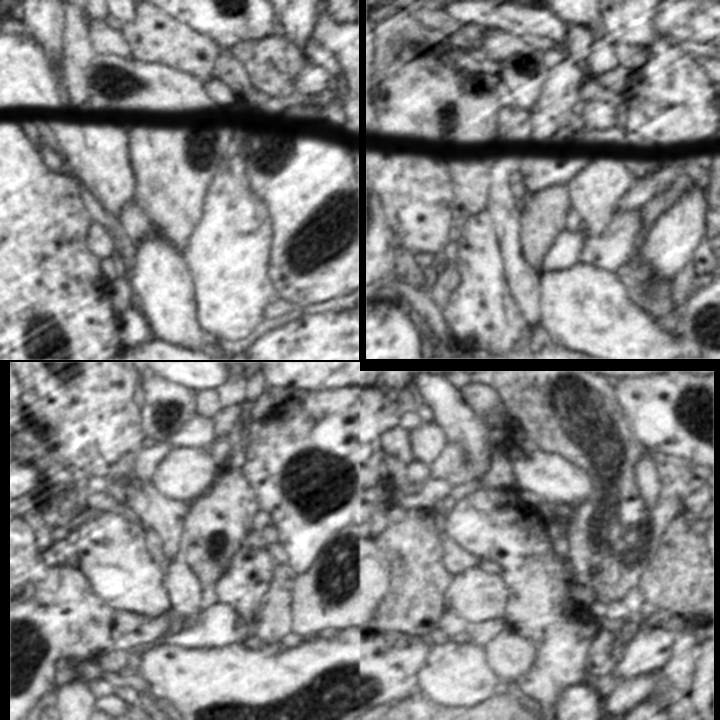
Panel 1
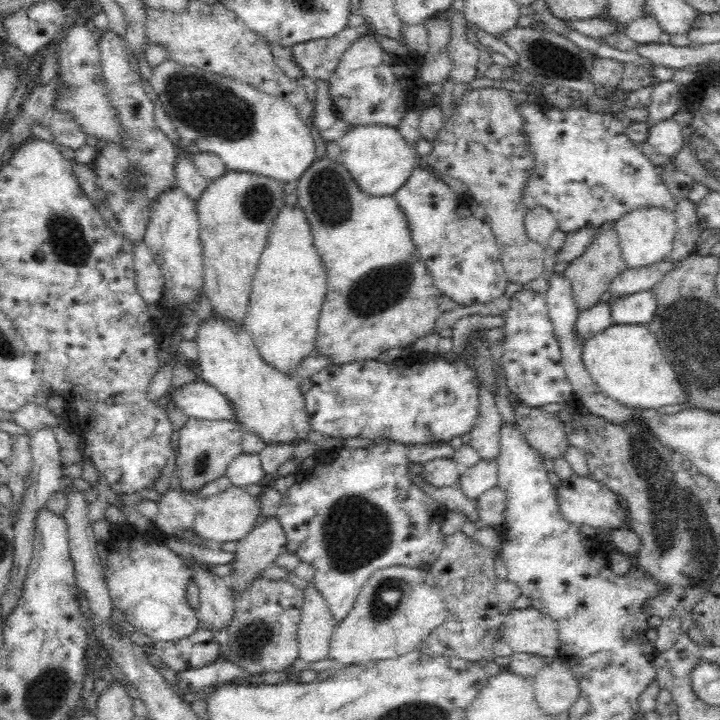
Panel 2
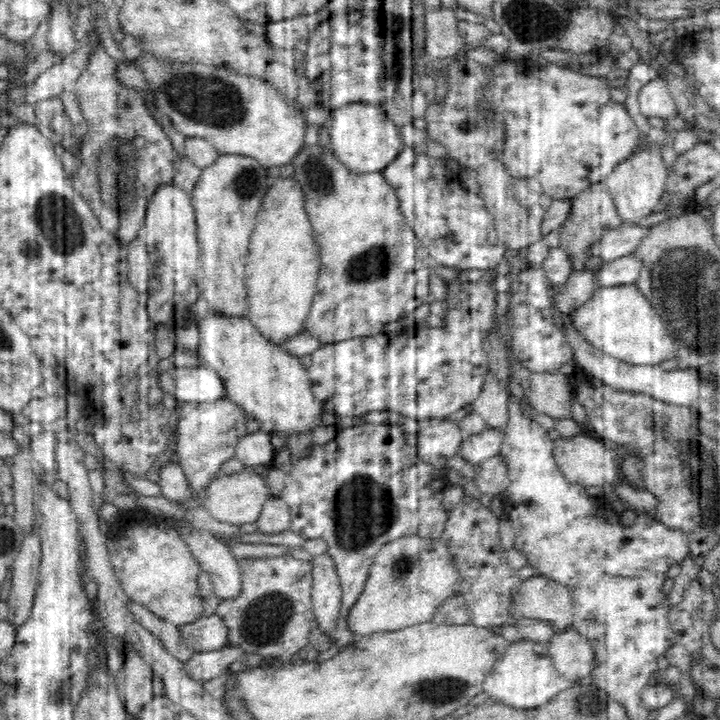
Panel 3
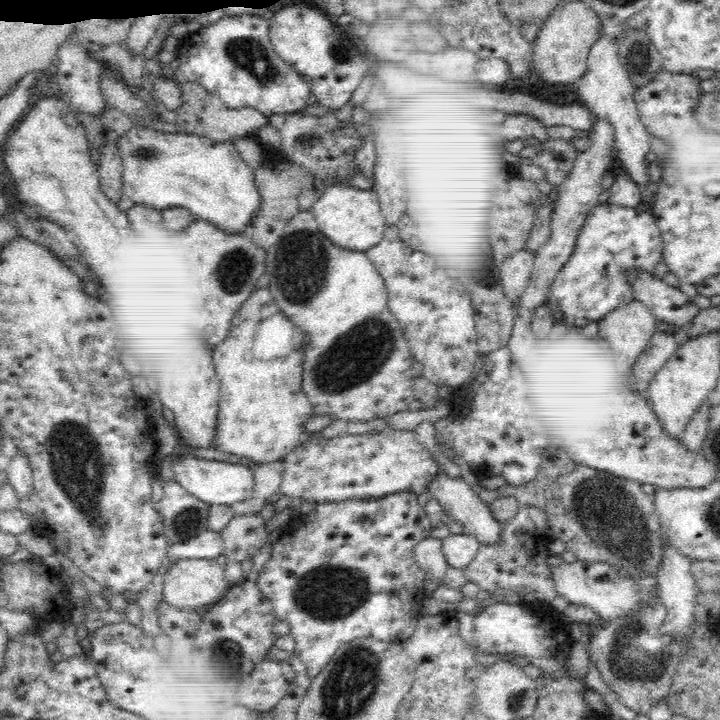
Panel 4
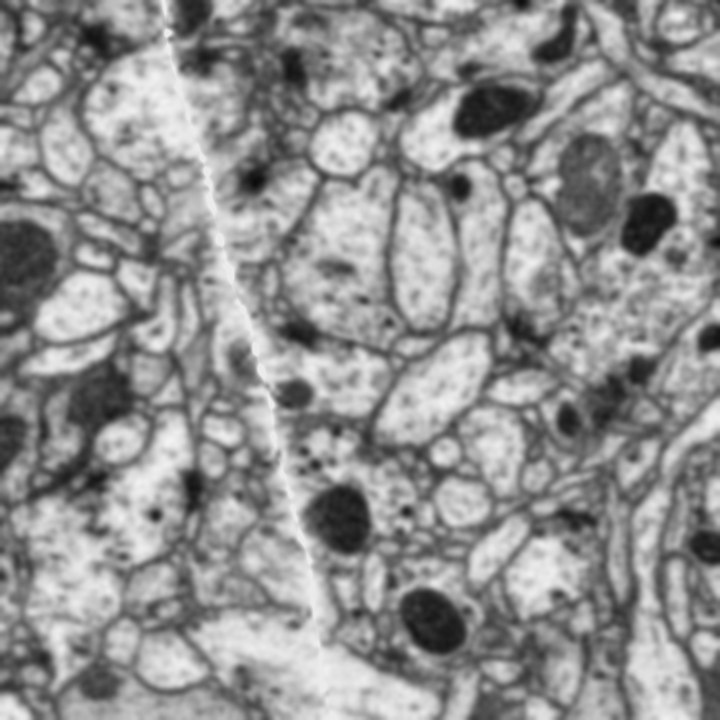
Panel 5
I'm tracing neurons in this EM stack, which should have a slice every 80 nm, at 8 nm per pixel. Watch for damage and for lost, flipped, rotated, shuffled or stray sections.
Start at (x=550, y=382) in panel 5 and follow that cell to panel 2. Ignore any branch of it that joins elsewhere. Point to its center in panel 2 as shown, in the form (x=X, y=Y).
(x=201, y=401)

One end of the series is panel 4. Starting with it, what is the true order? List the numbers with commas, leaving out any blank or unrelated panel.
4, 1, 2, 3, 5

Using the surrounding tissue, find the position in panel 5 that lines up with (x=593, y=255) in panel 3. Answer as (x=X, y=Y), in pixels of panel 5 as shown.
(x=107, y=236)

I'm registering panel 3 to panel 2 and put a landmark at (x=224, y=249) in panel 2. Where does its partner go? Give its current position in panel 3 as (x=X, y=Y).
(x=216, y=232)

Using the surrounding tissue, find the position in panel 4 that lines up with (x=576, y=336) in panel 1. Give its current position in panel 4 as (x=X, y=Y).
(x=596, y=457)

